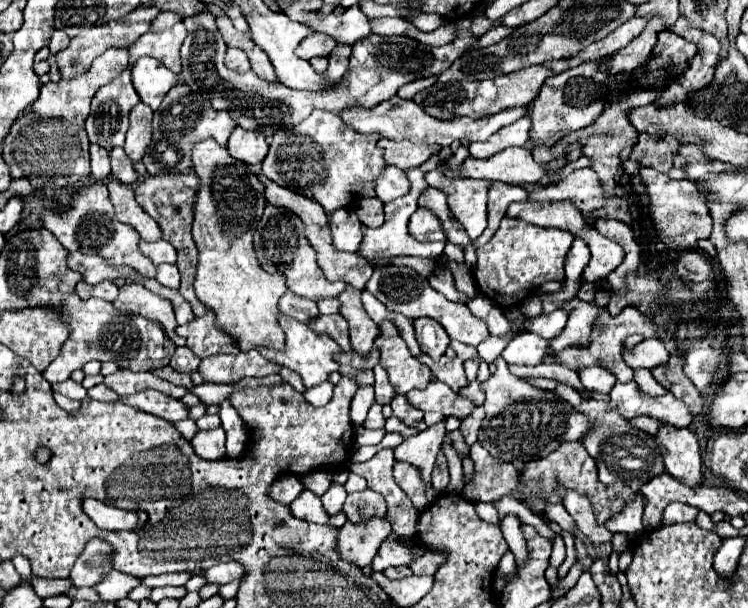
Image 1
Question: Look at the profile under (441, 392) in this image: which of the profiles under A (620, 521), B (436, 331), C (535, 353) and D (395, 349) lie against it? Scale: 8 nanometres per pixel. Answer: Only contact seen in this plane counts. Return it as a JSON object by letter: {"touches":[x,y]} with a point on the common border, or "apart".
{"A":"apart","B":"apart","C":"apart","D":{"touches":[419,388]}}

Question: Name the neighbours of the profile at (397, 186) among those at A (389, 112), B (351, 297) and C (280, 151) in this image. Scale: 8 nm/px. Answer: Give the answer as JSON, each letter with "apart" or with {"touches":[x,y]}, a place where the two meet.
{"A":"apart","B":"apart","C":{"touches":[376,180]}}

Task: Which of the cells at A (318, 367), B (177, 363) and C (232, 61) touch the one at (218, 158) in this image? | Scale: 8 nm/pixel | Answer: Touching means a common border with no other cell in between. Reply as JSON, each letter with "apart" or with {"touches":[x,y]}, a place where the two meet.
{"A":{"touches":[284,337]},"B":"apart","C":"apart"}

